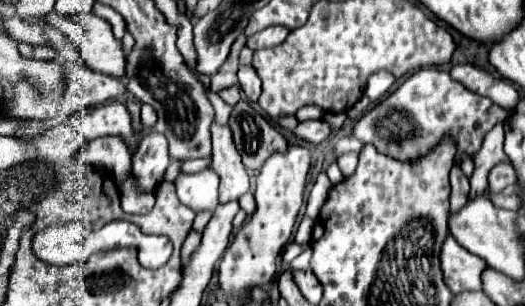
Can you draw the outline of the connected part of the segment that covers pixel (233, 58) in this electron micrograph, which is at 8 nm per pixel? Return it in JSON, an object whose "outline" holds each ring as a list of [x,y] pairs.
{"outline":[[[240,34],[240,36],[236,38],[236,42],[232,44],[232,50],[230,50],[228,60],[226,60],[226,62],[220,66],[220,70],[212,76],[212,90],[214,90],[214,92],[220,92],[220,90],[224,90],[224,88],[228,88],[228,86],[232,86],[232,84],[238,84],[238,80],[236,80],[238,54],[240,54],[240,50],[244,48],[244,44],[246,44],[246,36]]]}

